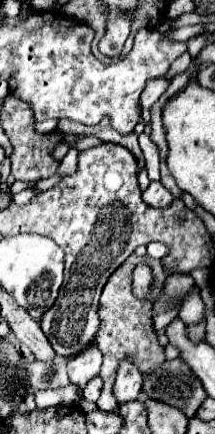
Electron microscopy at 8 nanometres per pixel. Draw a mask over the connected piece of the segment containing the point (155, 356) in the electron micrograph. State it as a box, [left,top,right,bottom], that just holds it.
[96,256,164,412]

